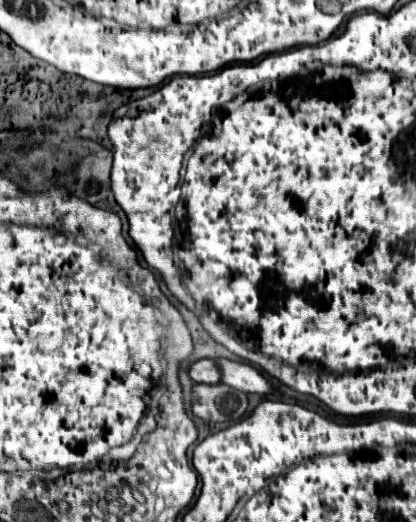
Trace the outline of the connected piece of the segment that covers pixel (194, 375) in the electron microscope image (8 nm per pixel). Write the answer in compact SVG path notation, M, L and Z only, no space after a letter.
M198 360L190 368L190 378L198 384L220 384L220 370L214 360Z

